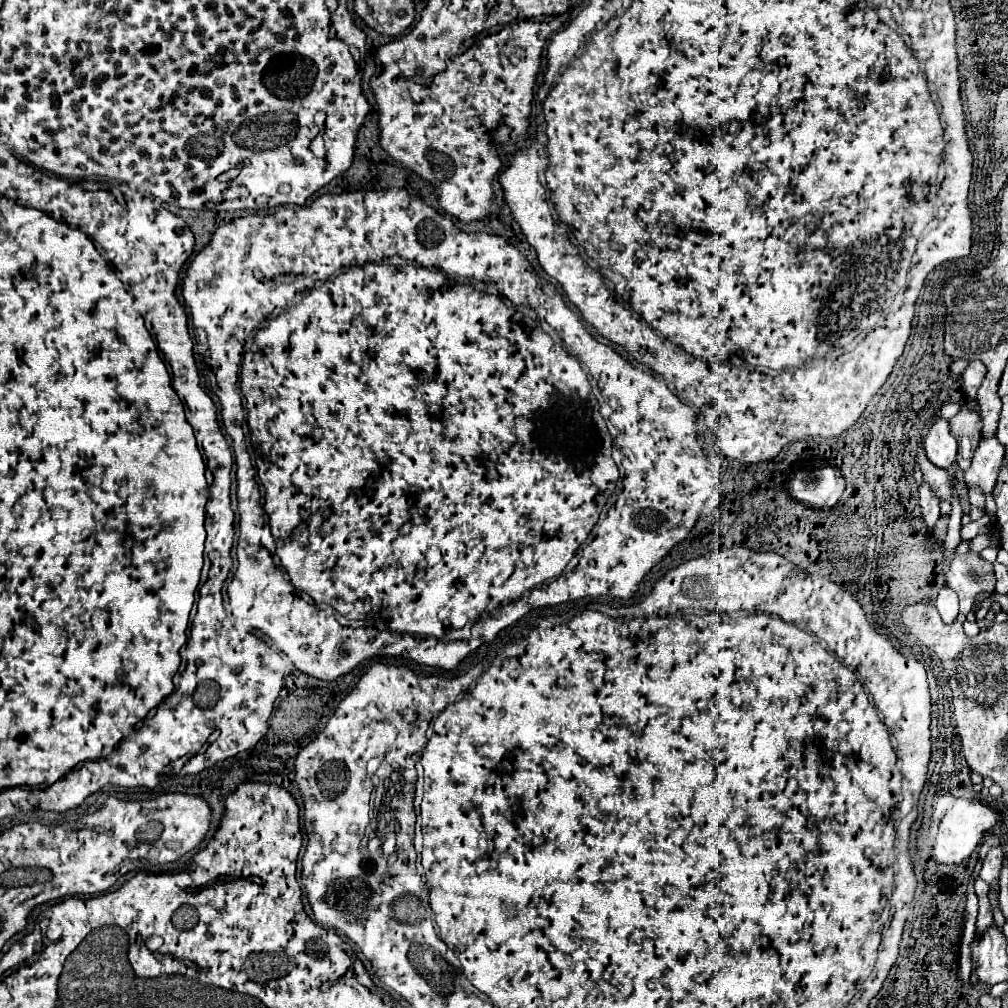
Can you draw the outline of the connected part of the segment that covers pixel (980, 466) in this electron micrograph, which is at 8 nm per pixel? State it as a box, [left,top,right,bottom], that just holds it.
[964,438,1004,494]

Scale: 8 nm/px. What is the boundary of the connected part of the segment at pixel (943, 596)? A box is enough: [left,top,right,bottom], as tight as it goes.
[936,588,958,624]

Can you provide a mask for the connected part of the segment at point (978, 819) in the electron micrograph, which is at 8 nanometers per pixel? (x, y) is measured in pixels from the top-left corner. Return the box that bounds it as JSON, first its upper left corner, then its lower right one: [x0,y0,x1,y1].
[932,798,1000,864]

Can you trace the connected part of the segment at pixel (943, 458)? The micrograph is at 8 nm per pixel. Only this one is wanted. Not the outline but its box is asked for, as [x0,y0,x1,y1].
[924,418,958,468]

